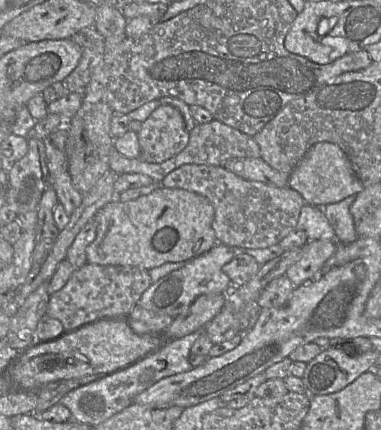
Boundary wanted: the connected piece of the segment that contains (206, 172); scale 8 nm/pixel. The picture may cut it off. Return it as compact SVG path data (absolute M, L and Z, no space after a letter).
M185 164L167 174L161 183L206 197L215 209L212 226L217 240L229 247L257 249L279 243L296 228L305 204L301 194L288 186L278 188L246 180L223 166Z

